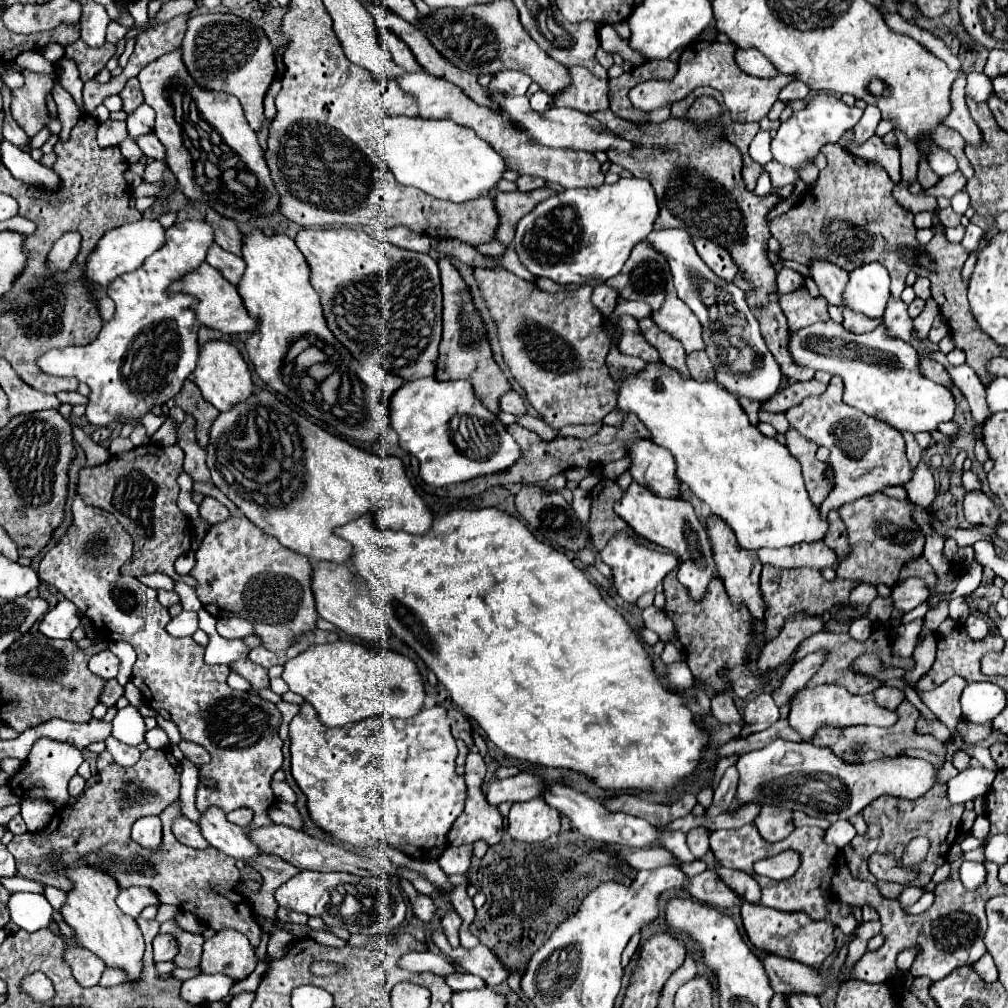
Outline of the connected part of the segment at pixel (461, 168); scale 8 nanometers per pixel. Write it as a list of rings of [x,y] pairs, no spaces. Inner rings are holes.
[[[385,119],[377,135],[371,139],[371,145],[379,159],[391,167],[399,183],[417,187],[435,199],[451,203],[465,203],[487,195],[489,191],[497,189],[497,183],[507,171],[507,163],[487,141],[477,137],[473,129],[459,127],[447,119]]]

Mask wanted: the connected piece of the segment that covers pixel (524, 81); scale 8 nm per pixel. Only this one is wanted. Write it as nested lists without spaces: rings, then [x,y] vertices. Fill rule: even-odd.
[[[503,71],[493,77],[489,83],[489,89],[493,93],[505,93],[505,95],[525,95],[531,85],[531,77],[519,71]]]

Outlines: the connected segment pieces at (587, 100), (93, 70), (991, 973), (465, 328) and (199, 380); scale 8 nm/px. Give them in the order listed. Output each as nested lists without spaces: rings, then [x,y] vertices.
[[[585,67],[569,69],[573,83],[555,97],[555,107],[571,107],[581,113],[595,113],[609,107],[609,81],[595,77]]]
[[[79,39],[71,45],[67,45],[65,53],[76,63],[79,63],[83,81],[89,81],[89,79],[94,79],[95,75],[105,67],[105,63],[117,53],[117,45],[103,43],[101,47],[89,47],[83,39]]]
[[[985,953],[971,967],[979,973],[979,977],[983,977],[983,981],[987,981],[987,983],[995,983],[997,981],[997,969],[995,969],[995,963],[991,961],[991,955],[989,953]]]
[[[435,255],[441,271],[443,285],[443,339],[439,345],[439,363],[435,377],[439,381],[471,381],[475,385],[477,397],[487,403],[487,409],[499,413],[499,399],[511,391],[511,383],[499,365],[493,359],[493,351],[489,345],[485,321],[477,313],[473,305],[473,297],[469,293],[467,283],[463,281],[457,267],[445,255]]]
[[[225,341],[205,343],[205,347],[201,347],[199,351],[199,361],[193,375],[203,397],[219,411],[229,411],[231,407],[247,401],[253,395],[253,379],[251,379],[249,365],[243,361],[241,353],[231,343]]]

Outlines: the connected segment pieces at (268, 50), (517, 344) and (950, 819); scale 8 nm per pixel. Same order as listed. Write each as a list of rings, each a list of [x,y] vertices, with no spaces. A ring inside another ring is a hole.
[[[231,13],[193,15],[181,45],[181,59],[199,87],[239,97],[251,129],[261,129],[265,121],[263,99],[275,79],[275,51],[259,25]]]
[[[493,257],[493,261],[497,263],[495,269],[477,267],[475,277],[491,309],[491,315],[497,319],[505,363],[511,367],[513,377],[525,389],[529,403],[553,429],[561,429],[571,423],[601,423],[603,417],[617,405],[617,385],[613,383],[605,365],[605,357],[611,349],[611,337],[607,331],[605,315],[591,303],[593,287],[581,285],[575,291],[545,293],[537,289],[535,283],[523,281],[517,275],[505,271],[499,265],[497,257]]]
[[[935,783],[923,797],[909,801],[909,799],[899,799],[899,797],[877,797],[875,801],[871,801],[871,805],[867,805],[863,809],[865,815],[865,823],[867,823],[867,833],[865,835],[855,835],[855,839],[843,849],[845,851],[845,859],[847,865],[851,869],[851,873],[855,873],[855,877],[865,879],[865,881],[875,881],[879,891],[885,897],[899,897],[909,885],[921,885],[925,887],[931,879],[933,873],[939,865],[943,865],[947,861],[947,851],[951,849],[953,841],[959,837],[961,833],[961,813],[963,813],[963,805],[953,805],[947,799],[947,785],[945,783]],[[915,837],[927,837],[929,839],[929,851],[927,851],[927,859],[925,865],[921,869],[921,875],[909,883],[909,885],[899,885],[899,883],[889,883],[889,881],[877,881],[869,869],[867,869],[867,861],[871,853],[897,853],[901,855],[903,849],[907,847],[907,843]]]

